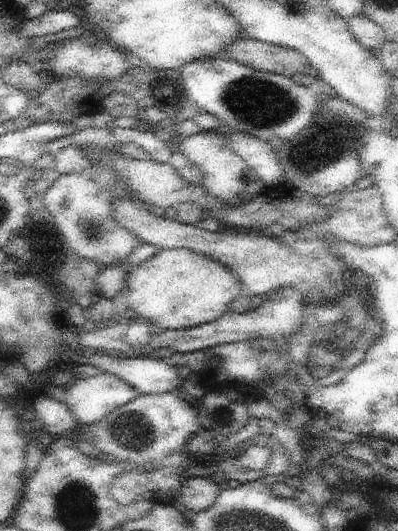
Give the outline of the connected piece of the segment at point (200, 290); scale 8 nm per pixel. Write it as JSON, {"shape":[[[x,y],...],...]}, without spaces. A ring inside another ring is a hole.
{"shape":[[[163,248],[153,258],[130,269],[125,291],[129,308],[140,316],[140,320],[165,330],[188,329],[219,320],[231,308],[231,303],[244,295],[242,282],[231,269],[206,254],[188,248]]]}

